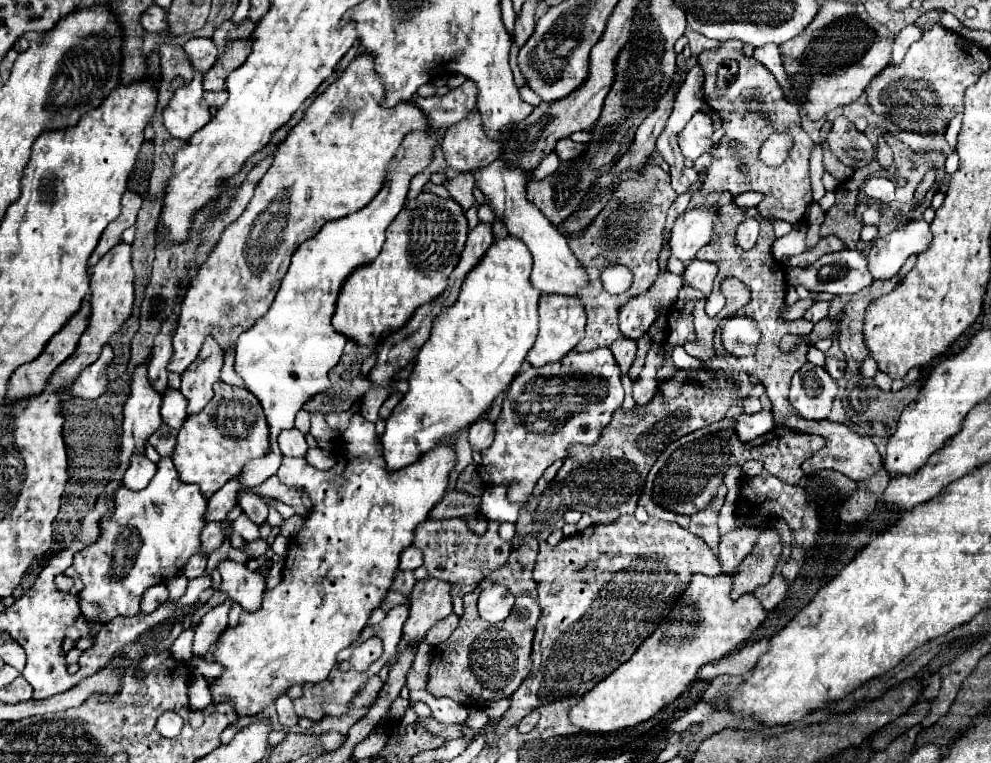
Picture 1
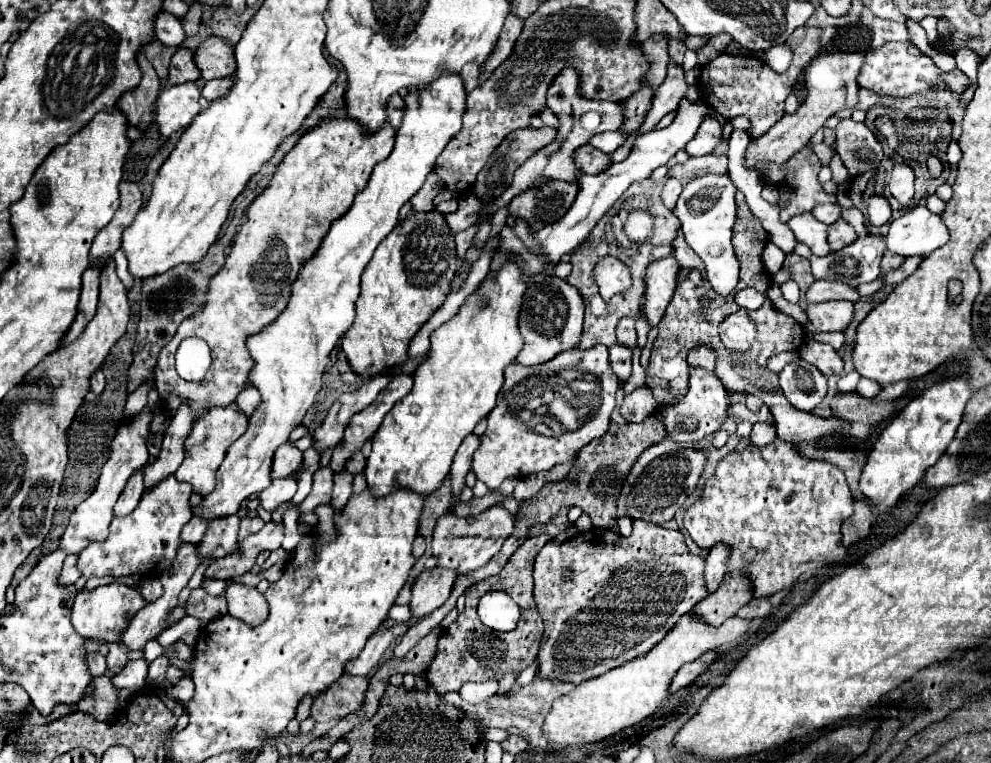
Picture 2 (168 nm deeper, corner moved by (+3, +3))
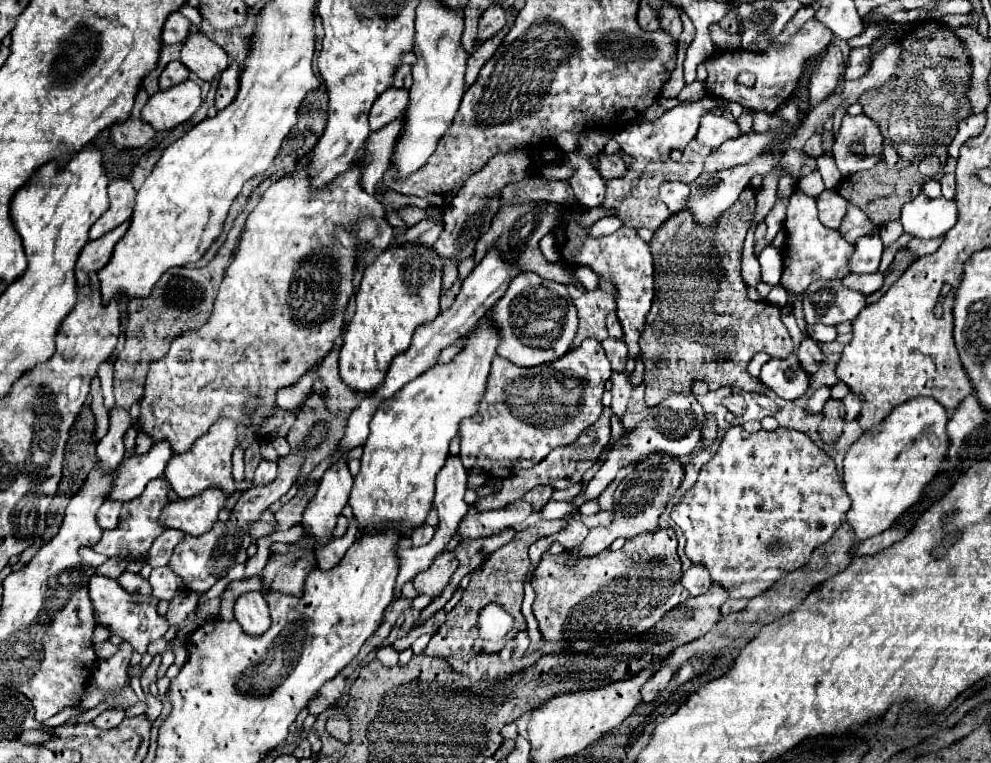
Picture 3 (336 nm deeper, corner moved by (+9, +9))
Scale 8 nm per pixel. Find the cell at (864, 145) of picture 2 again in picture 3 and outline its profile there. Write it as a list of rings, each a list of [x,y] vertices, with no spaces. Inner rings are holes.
[[[845,115],[833,145],[833,159],[843,177],[871,169],[881,159],[883,137],[867,115]]]

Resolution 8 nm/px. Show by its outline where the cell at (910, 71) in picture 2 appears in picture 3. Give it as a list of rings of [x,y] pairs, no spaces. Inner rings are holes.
[[[857,47],[851,49],[849,61],[847,61],[847,71],[845,71],[845,79],[861,79],[871,65],[871,53],[869,47]]]

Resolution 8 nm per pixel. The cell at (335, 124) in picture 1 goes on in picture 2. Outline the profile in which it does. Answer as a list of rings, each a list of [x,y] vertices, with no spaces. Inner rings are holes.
[[[331,119],[305,133],[285,155],[269,187],[247,209],[227,263],[209,283],[203,313],[185,319],[175,337],[159,351],[155,387],[163,405],[171,409],[169,415],[175,415],[175,409],[187,401],[195,419],[199,419],[213,407],[235,403],[237,395],[251,385],[249,371],[255,361],[245,345],[247,339],[261,333],[285,311],[291,295],[289,287],[299,277],[301,267],[313,259],[331,223],[349,211],[353,197],[365,189],[373,167],[389,157],[393,143],[395,129],[391,125],[375,135],[365,135],[357,121]],[[187,337],[199,337],[211,349],[213,365],[205,381],[181,381],[175,371],[175,349]],[[165,385],[169,393],[165,393]]]

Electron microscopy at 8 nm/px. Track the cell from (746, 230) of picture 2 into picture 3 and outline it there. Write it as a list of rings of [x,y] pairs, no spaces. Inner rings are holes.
[[[745,187],[737,203],[721,215],[717,239],[711,249],[707,241],[701,239],[703,235],[695,229],[689,211],[671,215],[661,225],[661,229],[655,231],[649,243],[655,259],[655,301],[647,315],[649,327],[639,339],[639,347],[645,359],[645,403],[649,407],[657,405],[667,393],[689,393],[693,379],[703,379],[709,383],[709,389],[737,385],[749,393],[767,395],[769,389],[761,387],[761,381],[747,373],[749,361],[759,351],[765,351],[771,357],[779,359],[787,357],[793,351],[791,335],[781,323],[781,309],[771,303],[753,303],[747,299],[747,285],[741,277],[741,251],[753,217],[755,193],[753,189]],[[677,255],[693,257],[679,263]],[[699,255],[719,257],[725,269],[727,289],[717,289],[713,293],[709,309],[699,309]]]

